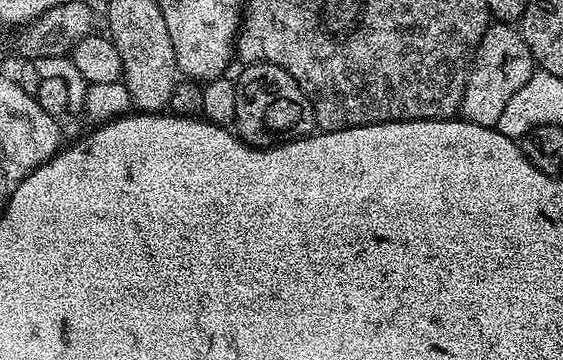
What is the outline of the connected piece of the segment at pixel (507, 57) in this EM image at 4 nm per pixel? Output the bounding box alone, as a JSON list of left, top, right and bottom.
[459,23,535,129]

